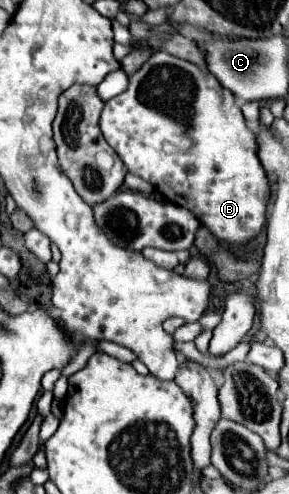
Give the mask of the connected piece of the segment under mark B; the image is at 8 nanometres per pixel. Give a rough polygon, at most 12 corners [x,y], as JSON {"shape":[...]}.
{"shape":[[165,51],[105,103],[129,173],[217,241],[265,227],[257,135]]}

